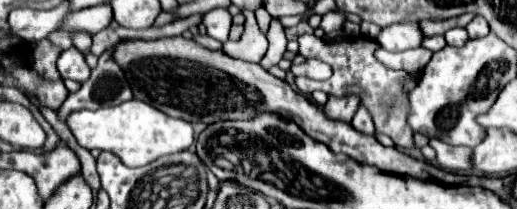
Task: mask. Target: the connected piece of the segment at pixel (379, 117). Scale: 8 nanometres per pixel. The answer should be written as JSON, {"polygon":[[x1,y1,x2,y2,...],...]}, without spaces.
{"polygon":[[300,35,298,37,299,54,305,58,315,58,328,63,332,67,332,77,328,81,314,81,314,79,304,79,298,77,296,79,296,87,302,93,312,93,316,89,328,93,328,95,348,95,348,93,358,93,360,95,360,103,364,107,368,107,374,125,376,125,376,133,384,133,388,135,394,145,398,149,410,149,412,147,412,131,408,129,404,117,408,113,408,95,402,91,402,79,404,79,404,71,394,71,386,65,382,65,376,57,374,51,378,47,378,43,370,37,354,37,342,43,334,43,334,41,324,41,316,35]]}

